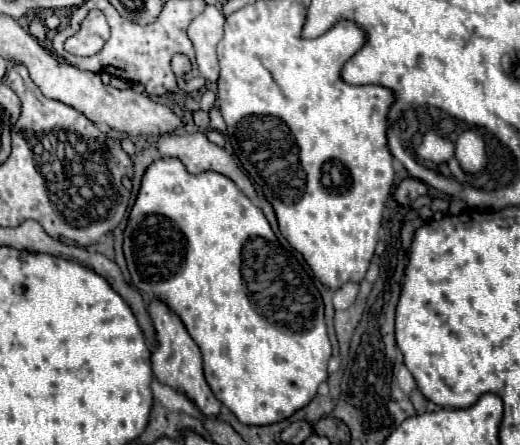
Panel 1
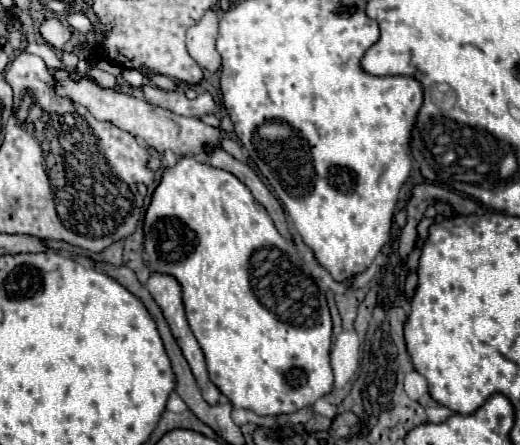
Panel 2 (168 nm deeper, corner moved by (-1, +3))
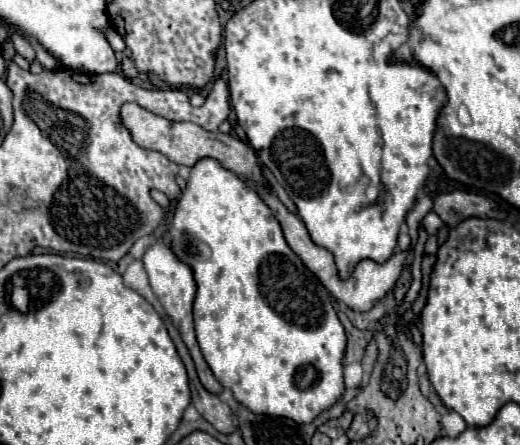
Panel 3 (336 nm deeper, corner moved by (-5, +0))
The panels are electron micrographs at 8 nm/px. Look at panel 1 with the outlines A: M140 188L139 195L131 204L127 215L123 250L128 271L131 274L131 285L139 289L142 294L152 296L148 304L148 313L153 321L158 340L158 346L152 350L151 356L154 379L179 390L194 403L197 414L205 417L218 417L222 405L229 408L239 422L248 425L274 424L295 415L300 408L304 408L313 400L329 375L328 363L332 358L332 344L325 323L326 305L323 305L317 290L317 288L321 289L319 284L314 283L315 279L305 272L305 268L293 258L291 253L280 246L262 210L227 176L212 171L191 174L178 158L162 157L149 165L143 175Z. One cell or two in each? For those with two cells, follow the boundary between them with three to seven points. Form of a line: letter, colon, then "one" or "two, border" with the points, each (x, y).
A: two, border (152, 298), (163, 301), (182, 321), (188, 335), (199, 348), (204, 380), (222, 404)

